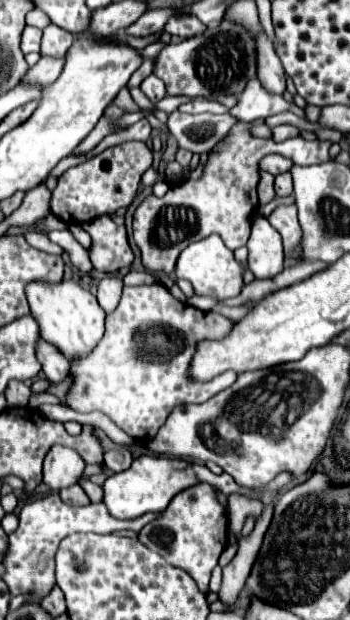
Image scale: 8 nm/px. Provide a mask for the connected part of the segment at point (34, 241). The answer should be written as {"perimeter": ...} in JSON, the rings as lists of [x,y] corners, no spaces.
{"perimeter":[[[27,231],[23,237],[27,239],[27,243],[29,243],[29,245],[33,245],[33,247],[37,247],[37,249],[43,249],[43,251],[47,251],[47,253],[55,253],[55,255],[61,255],[61,253],[63,253],[63,249],[61,249],[59,245],[51,243],[51,241],[49,241],[49,237],[47,237],[47,235],[43,235],[43,233]]]}

